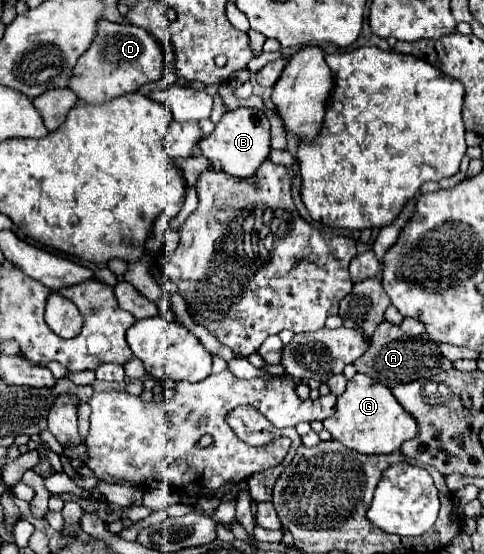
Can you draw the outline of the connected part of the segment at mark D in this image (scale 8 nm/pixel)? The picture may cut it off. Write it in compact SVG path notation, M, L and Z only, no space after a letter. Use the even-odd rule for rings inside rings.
M99 21L97 37L93 39L87 53L79 57L69 81L69 89L73 89L85 103L111 101L119 95L137 91L149 81L161 79L165 65L173 63L173 55L175 51L171 47L159 45L159 41L155 41L155 37L151 37L151 33L145 33L141 27L129 25L127 21Z

